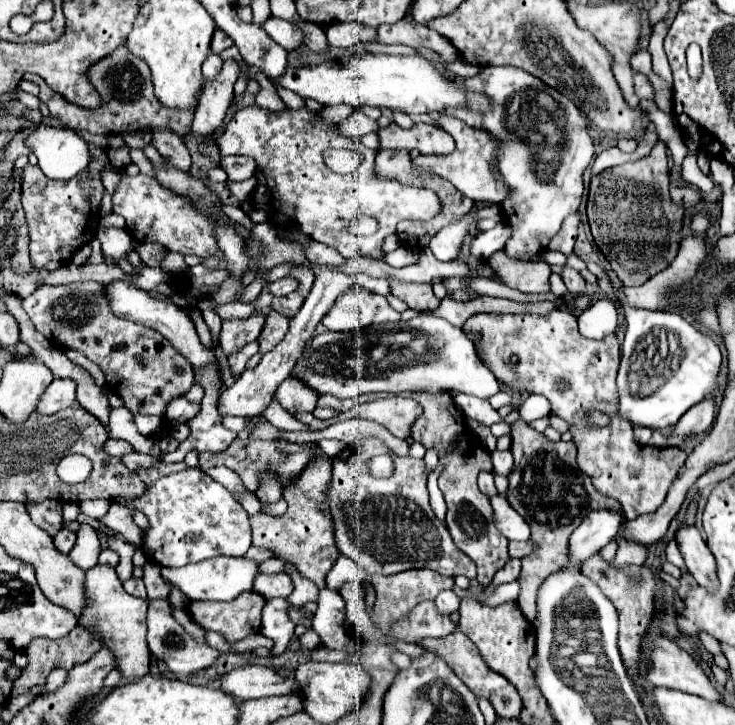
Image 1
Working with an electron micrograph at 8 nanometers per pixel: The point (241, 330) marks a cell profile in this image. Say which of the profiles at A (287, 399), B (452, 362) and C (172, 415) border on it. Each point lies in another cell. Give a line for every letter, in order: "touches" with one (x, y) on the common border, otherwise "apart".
A: apart
B: apart
C: apart

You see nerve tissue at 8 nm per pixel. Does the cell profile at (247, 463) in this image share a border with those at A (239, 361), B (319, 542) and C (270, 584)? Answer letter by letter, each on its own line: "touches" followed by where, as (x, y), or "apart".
A: apart
B: touches (302, 469)
C: apart

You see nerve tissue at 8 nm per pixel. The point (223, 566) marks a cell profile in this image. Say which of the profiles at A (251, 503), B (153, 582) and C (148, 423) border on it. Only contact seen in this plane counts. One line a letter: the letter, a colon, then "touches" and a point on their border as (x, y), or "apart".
A: apart
B: touches (161, 576)
C: apart

